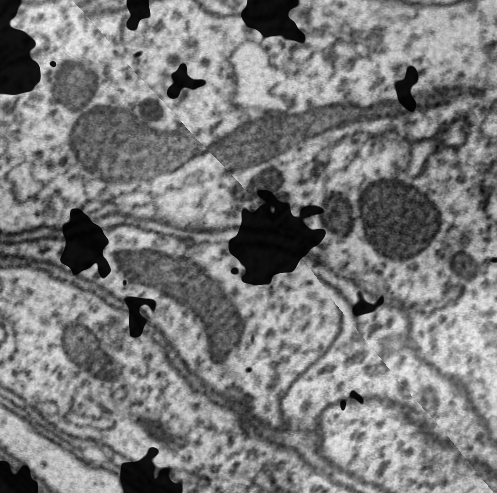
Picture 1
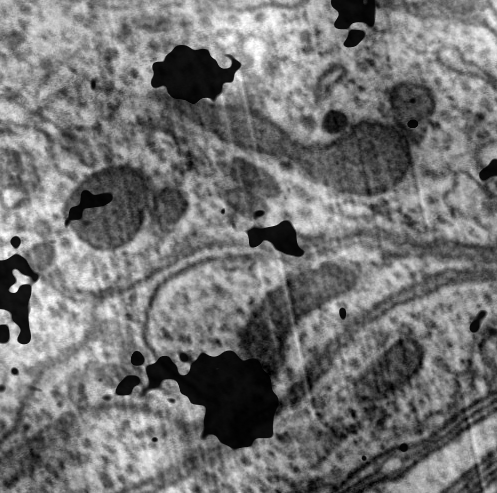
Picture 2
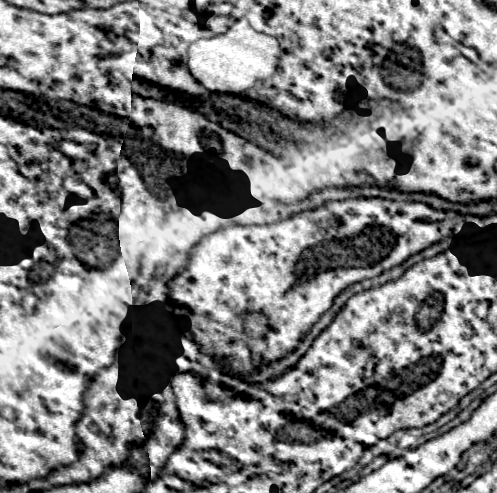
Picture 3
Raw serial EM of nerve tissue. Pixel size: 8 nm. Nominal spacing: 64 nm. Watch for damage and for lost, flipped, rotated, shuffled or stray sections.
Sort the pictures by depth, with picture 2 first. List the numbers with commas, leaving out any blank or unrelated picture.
2, 1, 3

